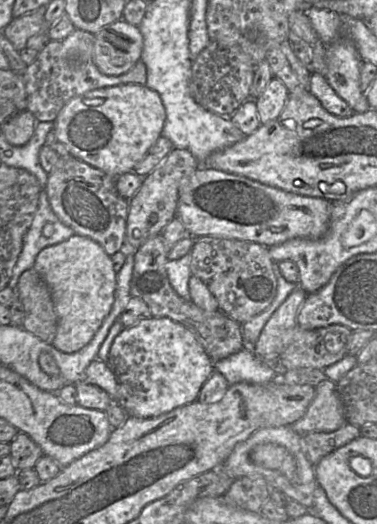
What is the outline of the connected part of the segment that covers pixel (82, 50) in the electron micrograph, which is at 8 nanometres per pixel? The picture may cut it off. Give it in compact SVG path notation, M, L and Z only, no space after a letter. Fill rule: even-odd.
M75 29L62 40L49 41L38 52L35 60L26 66L24 72L26 110L30 111L37 121L54 122L60 110L70 99L88 91L122 84L146 84L146 66L141 59L122 75L108 76L101 73L93 59L94 43L93 33Z

